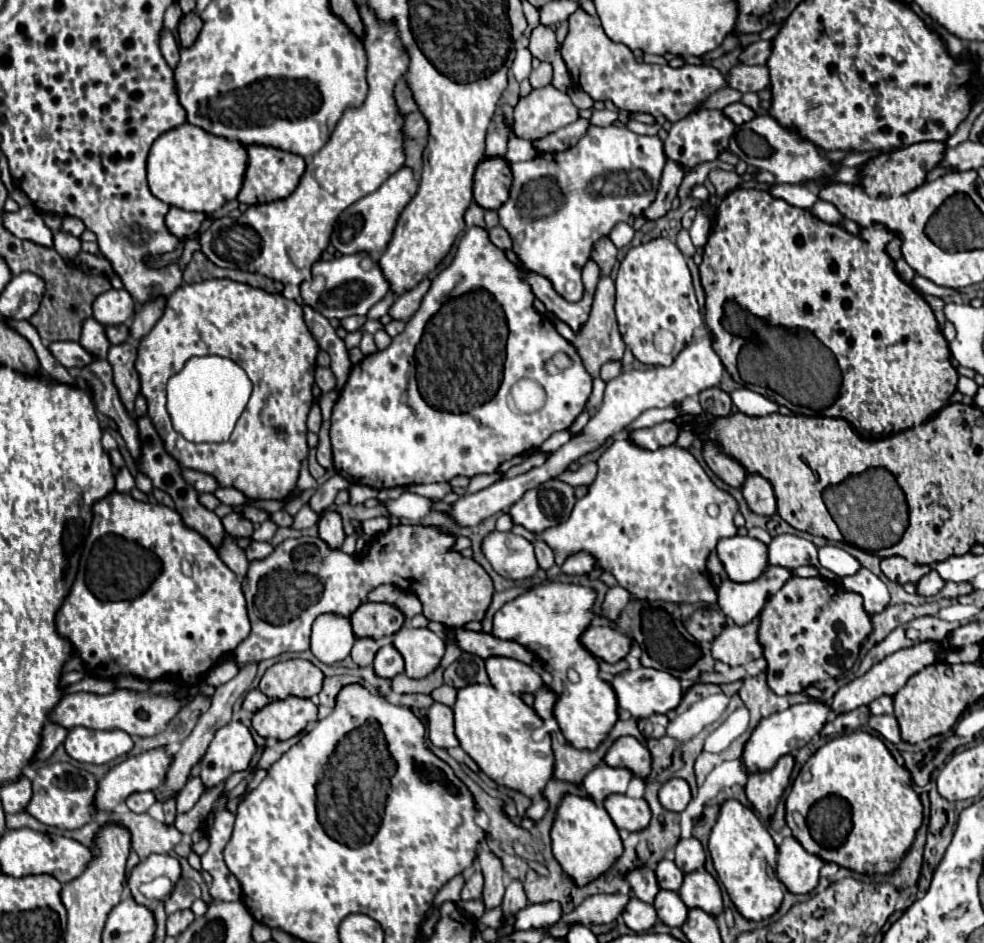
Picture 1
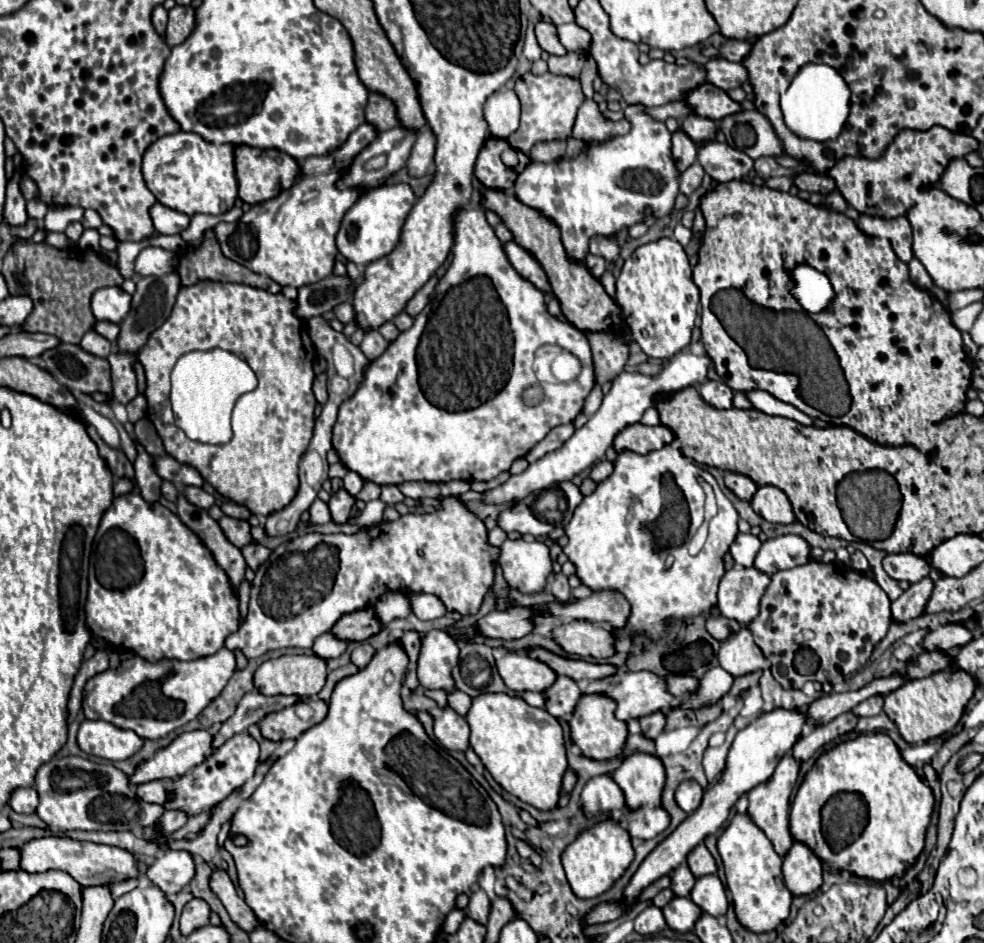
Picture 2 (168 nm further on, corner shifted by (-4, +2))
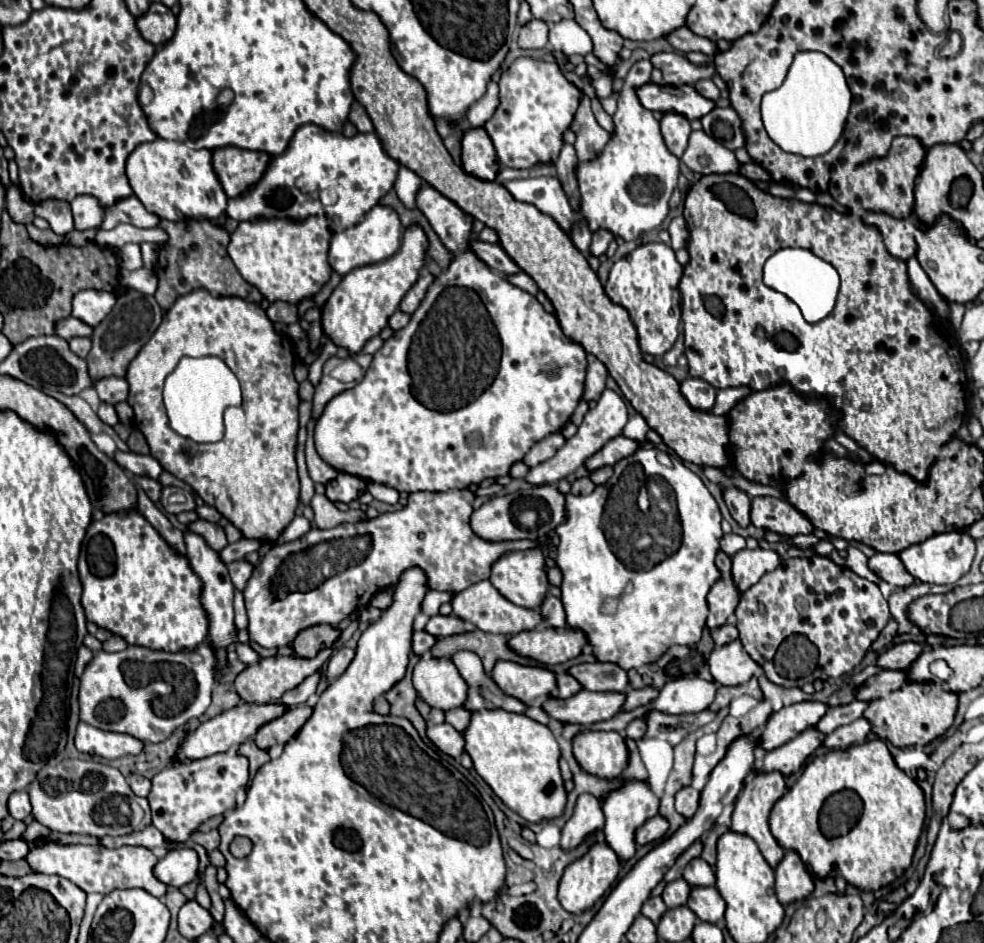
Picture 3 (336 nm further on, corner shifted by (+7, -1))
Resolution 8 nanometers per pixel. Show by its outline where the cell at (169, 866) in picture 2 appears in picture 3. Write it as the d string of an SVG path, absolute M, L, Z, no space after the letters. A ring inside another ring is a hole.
M171 849L155 865L155 877L171 887L181 887L191 883L199 871L199 855L195 849Z

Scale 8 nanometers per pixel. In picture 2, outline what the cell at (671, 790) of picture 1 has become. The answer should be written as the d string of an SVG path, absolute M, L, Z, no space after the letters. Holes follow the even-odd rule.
M684 780L680 782L680 786L676 788L676 804L686 812L686 814L692 814L700 802L702 802L702 794L704 790L700 788L700 784L696 780Z

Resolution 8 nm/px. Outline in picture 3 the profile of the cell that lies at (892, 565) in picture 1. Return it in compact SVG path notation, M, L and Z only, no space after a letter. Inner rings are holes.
M875 553L869 559L869 569L883 581L887 581L893 587L909 587L913 585L913 575L909 575L909 571L905 571L901 559L897 555L889 555L889 553Z

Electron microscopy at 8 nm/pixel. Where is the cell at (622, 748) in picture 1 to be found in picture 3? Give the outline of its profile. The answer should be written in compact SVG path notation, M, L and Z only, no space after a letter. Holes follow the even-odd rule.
M629 781L621 789L611 791L605 797L603 815L605 815L603 833L605 833L607 845L619 855L619 859L627 861L635 855L635 831L637 831L637 827L641 827L641 823L645 823L653 815L659 815L659 799L655 797L655 793L651 791L651 787L647 783Z

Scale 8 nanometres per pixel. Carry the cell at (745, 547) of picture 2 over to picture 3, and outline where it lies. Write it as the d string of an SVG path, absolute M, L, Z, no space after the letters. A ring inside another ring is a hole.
M729 533L729 535L723 535L721 537L721 551L727 553L729 557L733 557L737 551L745 549L745 539L741 535L735 535L735 533Z

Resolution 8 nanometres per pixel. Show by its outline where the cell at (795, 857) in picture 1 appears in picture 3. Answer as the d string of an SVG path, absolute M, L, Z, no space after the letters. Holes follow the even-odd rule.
M787 851L775 869L775 893L781 905L801 901L813 893L813 877L795 851Z

